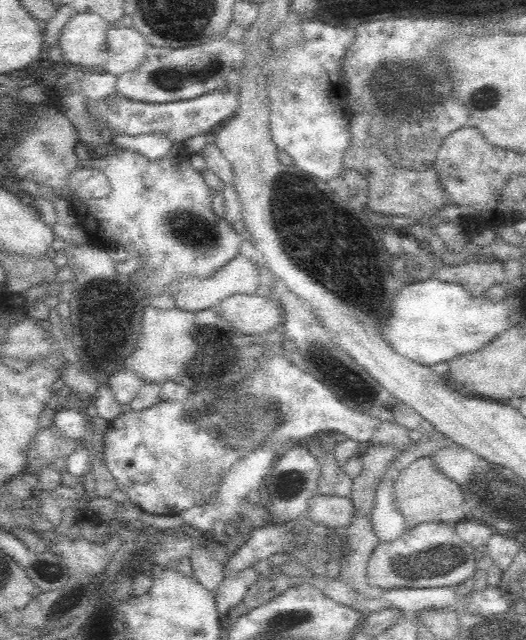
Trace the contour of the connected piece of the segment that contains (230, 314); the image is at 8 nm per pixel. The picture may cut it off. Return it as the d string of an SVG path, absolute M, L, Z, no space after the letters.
M232 294L218 304L218 310L220 318L242 334L264 334L282 326L282 304L272 296Z

